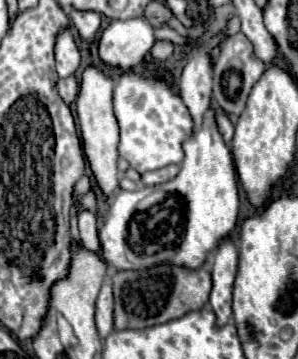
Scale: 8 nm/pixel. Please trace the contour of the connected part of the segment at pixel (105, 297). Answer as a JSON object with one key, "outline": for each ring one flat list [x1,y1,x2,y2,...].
{"outline":[[107,282,101,286,101,292,97,298,95,322,97,322,99,336,105,340,107,334,113,332,113,292,111,292,111,284]]}

